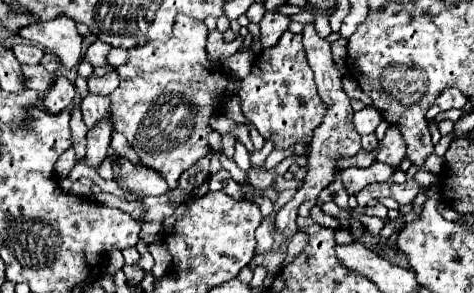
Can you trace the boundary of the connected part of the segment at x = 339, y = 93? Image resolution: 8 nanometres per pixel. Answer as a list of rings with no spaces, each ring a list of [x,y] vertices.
[[[305,24],[303,28],[303,46],[305,46],[305,52],[307,52],[307,60],[315,72],[315,84],[317,84],[317,90],[319,90],[319,96],[323,100],[323,104],[327,106],[327,114],[321,122],[321,126],[315,130],[315,136],[313,136],[313,142],[311,142],[311,148],[309,148],[309,160],[307,160],[307,176],[303,180],[303,186],[297,190],[297,194],[277,212],[277,218],[275,218],[275,226],[277,226],[277,232],[283,234],[287,240],[283,244],[283,250],[279,252],[267,252],[267,254],[261,254],[261,256],[255,256],[253,258],[253,266],[265,266],[269,272],[277,272],[281,262],[285,260],[287,252],[287,244],[291,242],[293,234],[297,232],[297,210],[303,202],[307,200],[315,200],[319,196],[319,192],[323,188],[327,188],[331,182],[335,182],[335,172],[337,172],[337,160],[339,158],[351,158],[355,156],[359,150],[361,150],[361,136],[357,134],[355,126],[353,126],[353,108],[349,104],[349,98],[347,94],[343,92],[341,88],[341,74],[337,72],[335,68],[335,62],[331,58],[331,46],[329,42],[325,42],[325,38],[319,38],[313,24]]]

